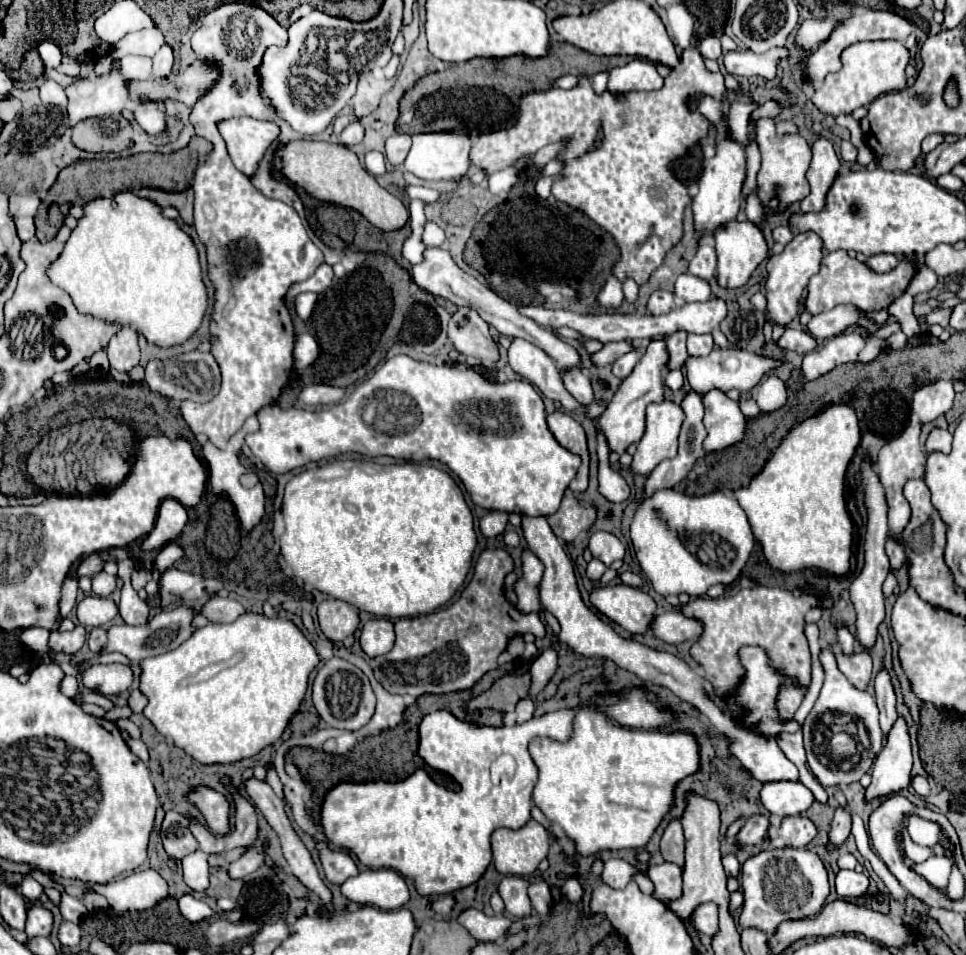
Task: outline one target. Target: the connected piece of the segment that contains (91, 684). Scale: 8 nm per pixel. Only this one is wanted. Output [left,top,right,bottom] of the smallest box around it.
[82,664,134,696]

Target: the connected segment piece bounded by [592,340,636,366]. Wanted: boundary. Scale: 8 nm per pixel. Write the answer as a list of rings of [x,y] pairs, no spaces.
[[[622,340],[622,342],[610,342],[610,344],[604,344],[604,348],[596,354],[592,354],[592,364],[596,366],[606,366],[606,364],[612,364],[618,356],[626,354],[626,352],[632,352],[636,350],[632,346],[630,340]]]

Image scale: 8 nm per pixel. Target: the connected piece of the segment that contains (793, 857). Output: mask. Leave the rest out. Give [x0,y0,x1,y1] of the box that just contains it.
[738,848,830,936]

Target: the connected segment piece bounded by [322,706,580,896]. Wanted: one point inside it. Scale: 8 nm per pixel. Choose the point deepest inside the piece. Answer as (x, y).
(412, 827)

